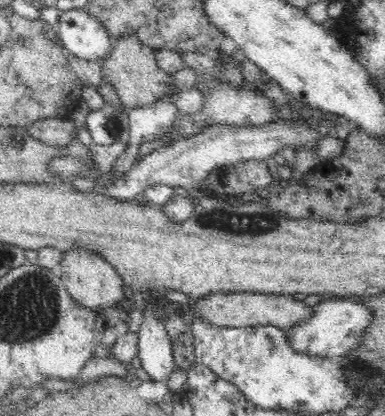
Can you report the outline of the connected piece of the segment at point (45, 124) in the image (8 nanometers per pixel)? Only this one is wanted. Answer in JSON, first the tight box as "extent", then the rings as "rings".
{"extent":[26,117,77,147],"rings":[[[59,117],[37,119],[26,128],[33,138],[54,147],[68,145],[71,139],[77,136],[73,129],[73,120],[69,117],[67,119],[60,119]]]}

